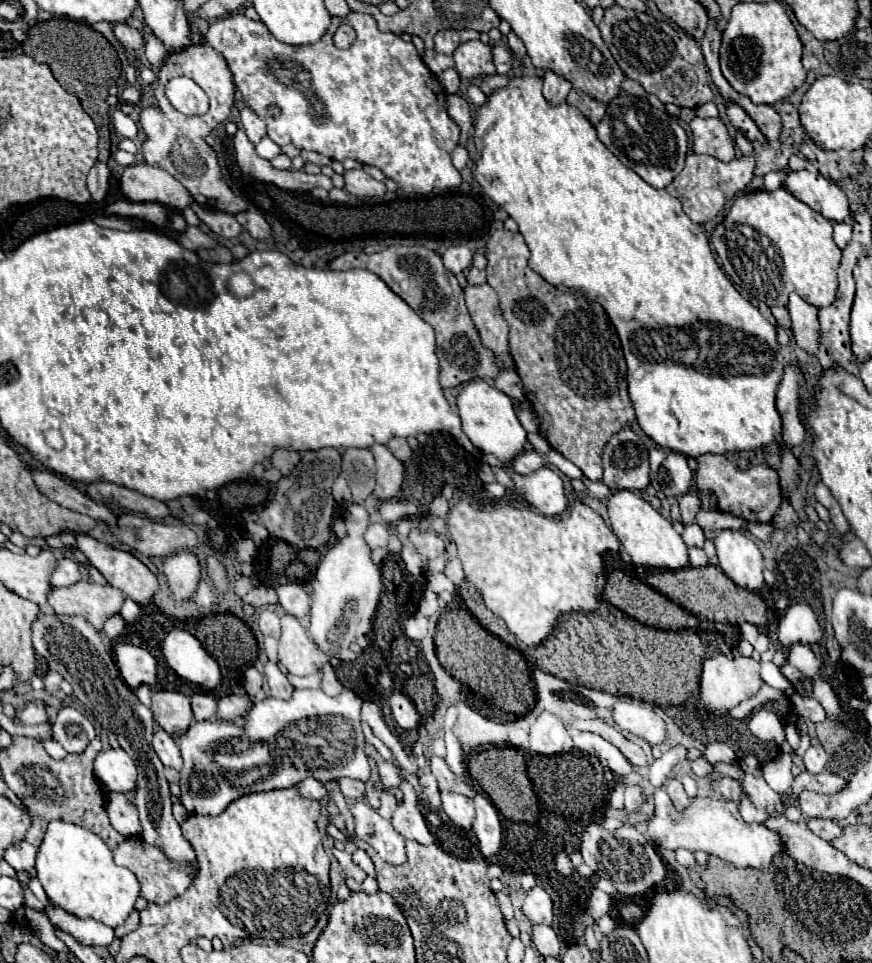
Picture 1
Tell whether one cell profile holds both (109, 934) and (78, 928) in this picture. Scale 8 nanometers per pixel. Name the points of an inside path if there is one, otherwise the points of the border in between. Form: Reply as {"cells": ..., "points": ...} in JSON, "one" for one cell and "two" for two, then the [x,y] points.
{"cells":"one","points":[[93,931]]}

